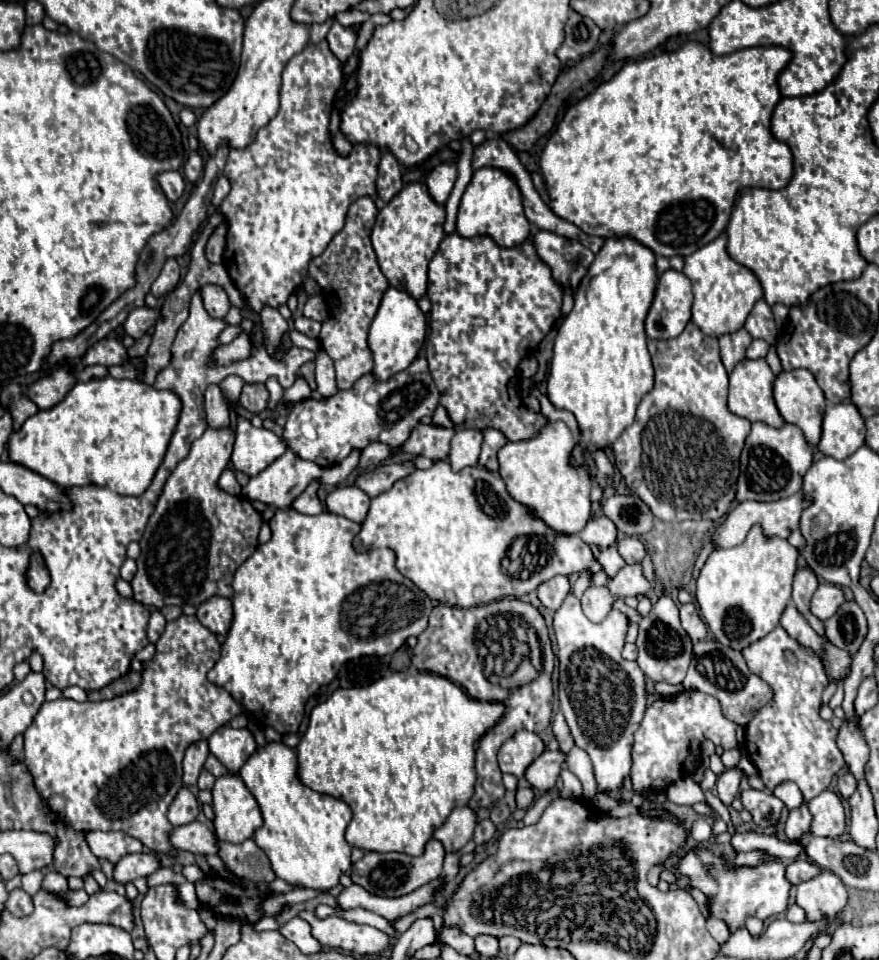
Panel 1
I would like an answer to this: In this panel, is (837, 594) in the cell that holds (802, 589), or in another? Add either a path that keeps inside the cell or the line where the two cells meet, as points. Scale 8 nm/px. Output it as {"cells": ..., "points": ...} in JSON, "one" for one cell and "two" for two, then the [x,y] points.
{"cells":"two","points":[[821,581],[818,584],[817,590],[814,590],[813,596],[810,598],[809,611],[818,620],[823,622]]}

